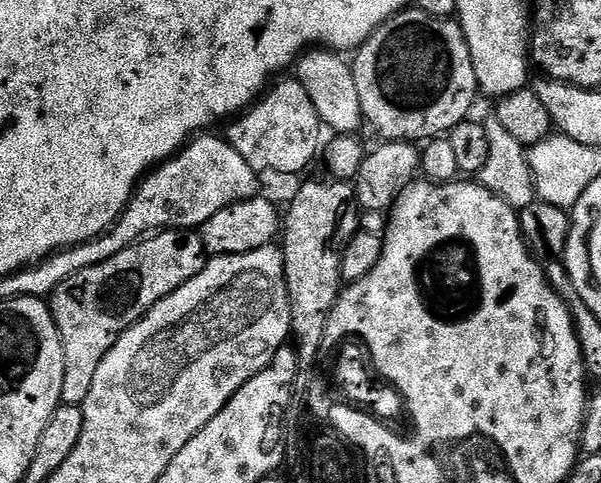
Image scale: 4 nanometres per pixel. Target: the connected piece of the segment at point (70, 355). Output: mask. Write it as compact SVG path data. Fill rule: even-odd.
M162 231L136 245L130 245L112 259L99 265L88 267L72 275L49 298L50 312L62 336L64 347L64 387L62 404L82 406L88 391L92 391L92 379L96 379L96 369L120 338L131 327L142 320L150 310L155 309L164 298L172 295L184 283L188 283L202 271L208 254L202 245L202 238L194 231Z

